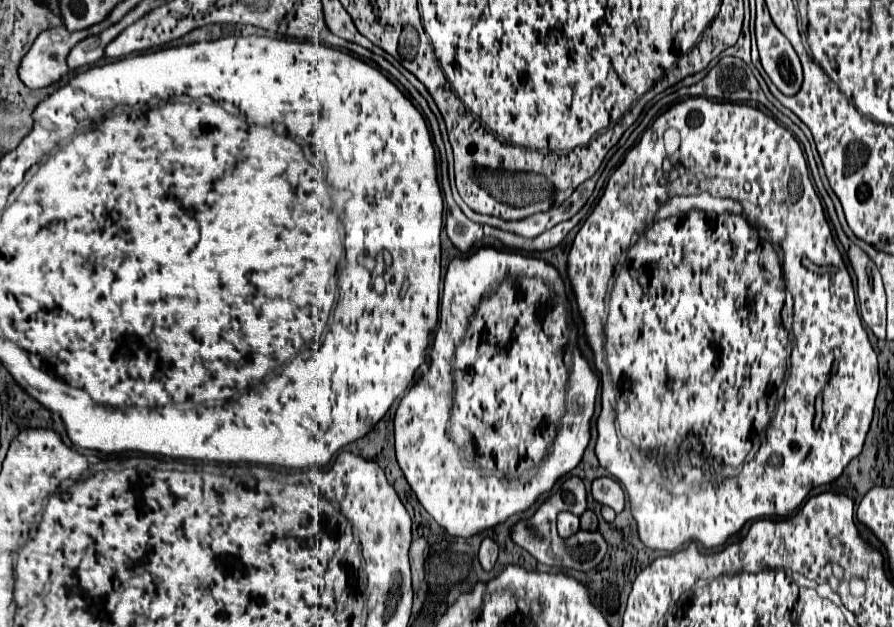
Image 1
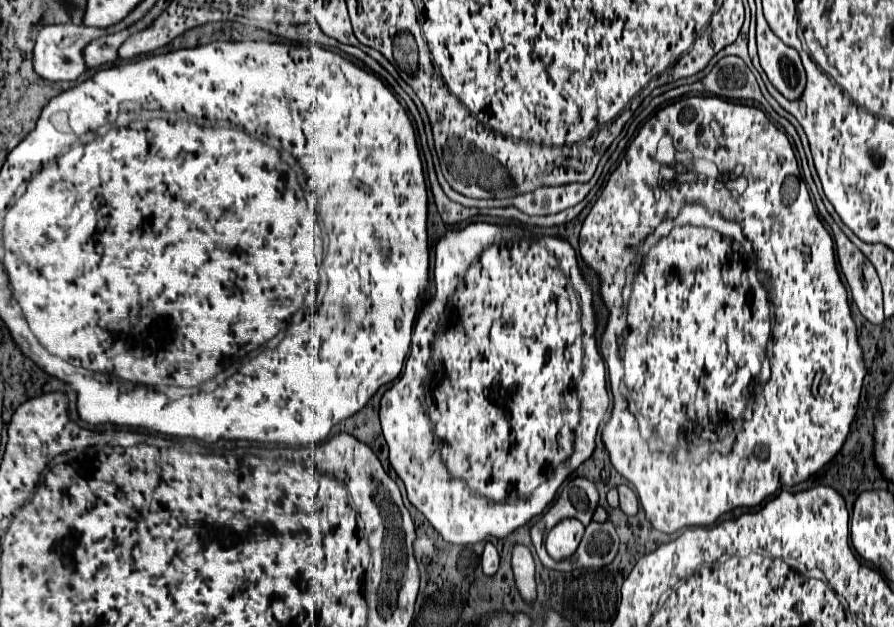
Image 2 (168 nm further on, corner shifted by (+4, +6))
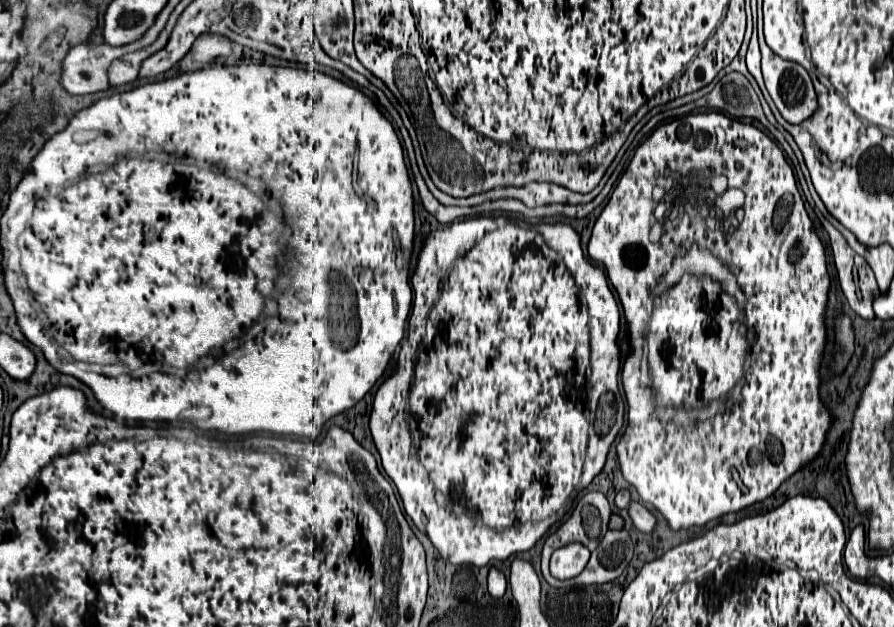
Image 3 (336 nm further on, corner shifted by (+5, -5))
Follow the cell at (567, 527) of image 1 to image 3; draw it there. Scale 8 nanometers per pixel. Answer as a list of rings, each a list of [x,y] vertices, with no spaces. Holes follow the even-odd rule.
[[[570,544],[554,550],[550,558],[550,572],[558,580],[570,580],[578,576],[588,564],[590,552],[582,544]]]

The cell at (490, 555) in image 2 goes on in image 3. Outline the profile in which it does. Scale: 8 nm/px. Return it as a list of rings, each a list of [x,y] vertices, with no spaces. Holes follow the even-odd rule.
[[[490,568],[490,574],[488,574],[488,592],[490,592],[494,598],[502,598],[504,592],[506,592],[506,586],[508,586],[506,576],[504,576],[500,570]]]

